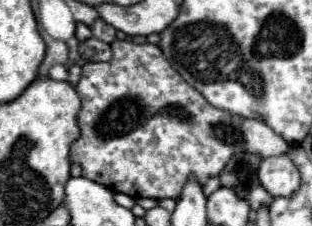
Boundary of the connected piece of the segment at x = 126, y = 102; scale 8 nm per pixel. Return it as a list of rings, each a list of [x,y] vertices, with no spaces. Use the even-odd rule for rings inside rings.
[[[115,39],[111,51],[113,57],[107,63],[85,63],[81,79],[75,85],[75,91],[81,97],[81,111],[77,115],[81,135],[71,145],[69,161],[81,167],[83,177],[133,199],[171,197],[177,201],[187,181],[195,179],[199,185],[205,185],[209,177],[217,177],[223,171],[231,155],[255,153],[261,159],[267,159],[287,153],[287,141],[263,121],[231,115],[229,111],[209,105],[203,95],[167,63],[159,45],[137,45],[133,41]]]

